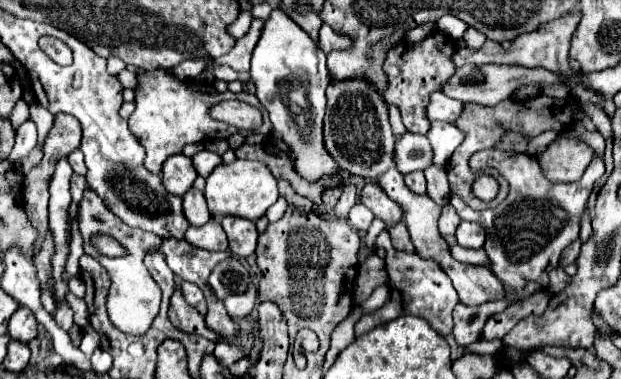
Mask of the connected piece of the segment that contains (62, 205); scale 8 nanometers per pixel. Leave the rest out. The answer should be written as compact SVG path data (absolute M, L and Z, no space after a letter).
M66 158L58 160L56 170L50 178L50 228L54 232L54 240L56 240L56 254L52 258L52 266L54 266L54 280L56 286L64 286L62 282L62 272L66 266L66 258L68 258L68 206L72 202L70 198L70 178L72 178L72 168L68 166Z

